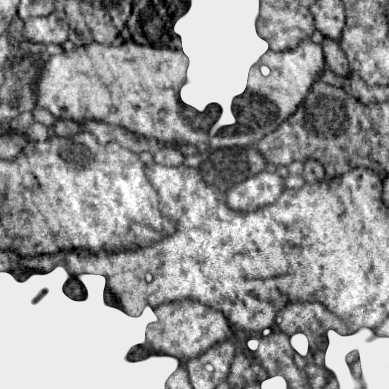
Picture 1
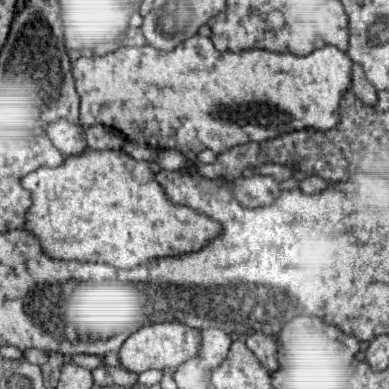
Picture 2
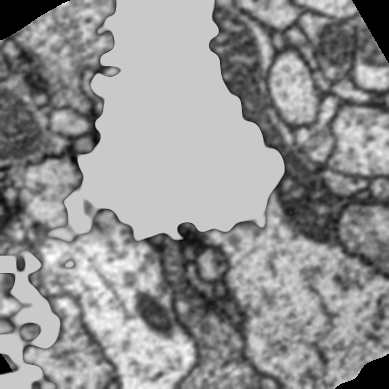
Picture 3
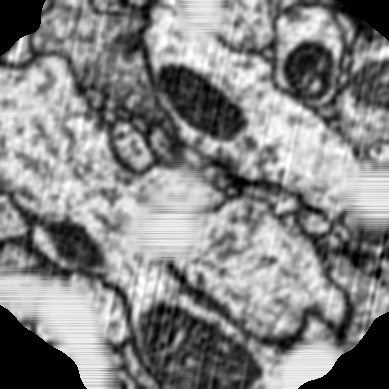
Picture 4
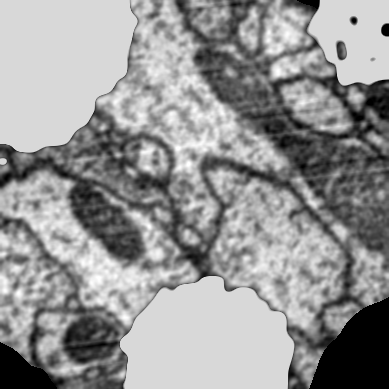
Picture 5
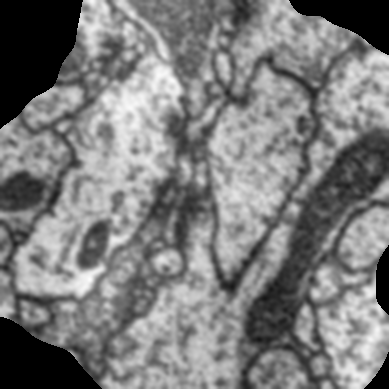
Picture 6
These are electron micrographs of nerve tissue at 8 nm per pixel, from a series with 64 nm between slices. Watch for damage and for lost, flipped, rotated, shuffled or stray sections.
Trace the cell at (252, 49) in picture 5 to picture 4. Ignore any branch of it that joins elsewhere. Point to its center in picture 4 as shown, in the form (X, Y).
(12, 256)

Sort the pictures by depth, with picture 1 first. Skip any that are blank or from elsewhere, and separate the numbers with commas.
1, 4, 5, 2, 3, 6

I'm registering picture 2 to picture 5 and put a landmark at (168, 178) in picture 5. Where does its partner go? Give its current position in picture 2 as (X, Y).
(225, 188)

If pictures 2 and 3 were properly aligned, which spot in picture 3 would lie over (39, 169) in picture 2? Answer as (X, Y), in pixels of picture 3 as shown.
(79, 83)

